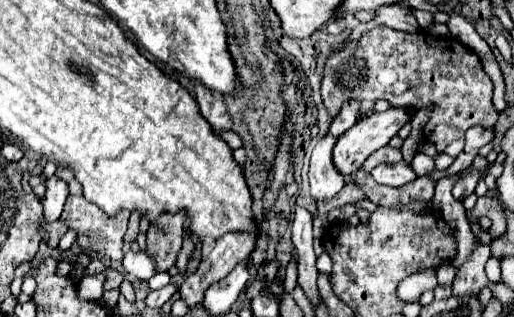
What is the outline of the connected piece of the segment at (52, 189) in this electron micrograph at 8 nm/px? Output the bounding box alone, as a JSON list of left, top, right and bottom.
[41,176,69,222]

